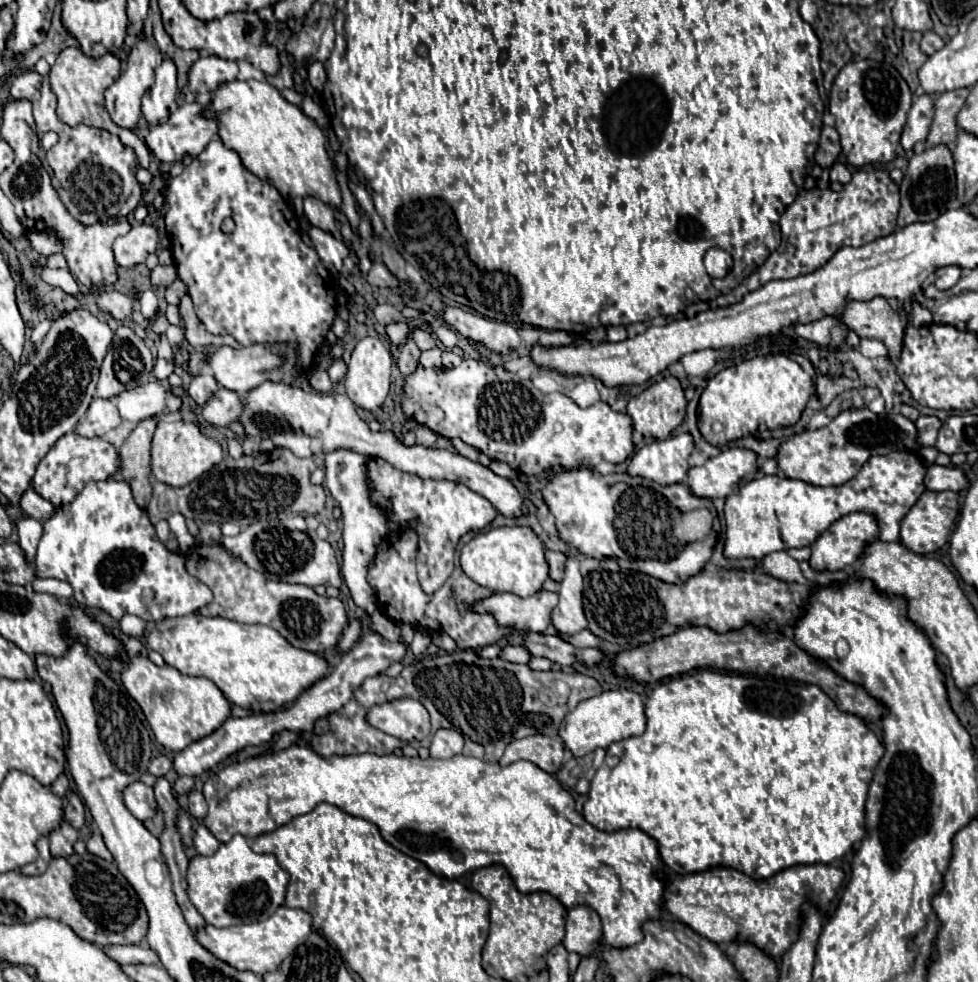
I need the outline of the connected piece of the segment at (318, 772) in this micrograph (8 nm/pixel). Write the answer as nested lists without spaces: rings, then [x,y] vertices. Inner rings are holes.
[[[295,743],[283,751],[247,757],[219,769],[205,781],[203,795],[209,803],[203,825],[221,843],[227,843],[235,833],[255,839],[297,815],[311,813],[319,803],[331,803],[349,815],[375,823],[389,845],[425,863],[439,877],[457,879],[481,867],[503,865],[521,893],[549,893],[565,907],[589,905],[595,909],[601,917],[607,945],[623,947],[639,943],[643,939],[641,923],[665,915],[661,909],[663,881],[653,877],[653,871],[663,869],[657,843],[639,829],[609,833],[587,823],[577,811],[573,817],[573,797],[559,781],[529,761],[501,767],[499,763],[465,755],[445,761],[375,753],[321,757],[311,747]]]

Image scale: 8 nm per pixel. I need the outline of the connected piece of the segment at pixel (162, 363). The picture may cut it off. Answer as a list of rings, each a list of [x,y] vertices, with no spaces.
[[[157,359],[155,367],[153,367],[153,371],[151,371],[151,375],[153,375],[157,381],[167,379],[171,373],[173,373],[173,363],[169,363],[169,361],[165,361],[165,359]]]

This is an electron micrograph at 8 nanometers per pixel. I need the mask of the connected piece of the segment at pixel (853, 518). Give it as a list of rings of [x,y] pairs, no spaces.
[[[851,513],[847,517],[841,517],[839,521],[835,521],[829,529],[825,529],[813,543],[811,543],[811,557],[809,557],[809,565],[815,571],[839,571],[847,565],[853,565],[853,561],[857,561],[863,553],[863,547],[867,543],[871,543],[873,539],[877,539],[877,525],[875,525],[875,517],[867,515],[867,513]]]

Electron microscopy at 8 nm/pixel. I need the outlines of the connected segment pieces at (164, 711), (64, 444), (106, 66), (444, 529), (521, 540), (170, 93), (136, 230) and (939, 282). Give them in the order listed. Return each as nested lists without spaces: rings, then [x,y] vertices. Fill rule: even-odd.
[[[137,655],[129,663],[127,671],[121,673],[121,679],[129,695],[141,705],[157,741],[167,751],[183,751],[191,743],[211,735],[231,717],[231,703],[213,681],[181,675],[169,665],[157,667],[143,655]]]
[[[77,431],[65,433],[53,447],[51,451],[41,459],[37,465],[37,473],[31,479],[31,487],[47,501],[51,501],[55,507],[65,505],[83,489],[87,481],[101,481],[109,479],[115,473],[121,471],[121,459],[113,443],[101,439],[101,437],[83,437]]]
[[[67,47],[59,53],[55,65],[51,67],[49,71],[49,83],[51,83],[51,89],[53,93],[57,95],[57,117],[65,123],[65,125],[79,125],[79,123],[85,123],[89,127],[99,127],[99,129],[107,129],[109,133],[115,133],[119,135],[123,141],[125,141],[125,129],[117,127],[107,109],[105,109],[105,89],[111,87],[119,77],[119,59],[111,53],[99,57],[99,59],[93,59],[93,57],[87,57],[83,55],[81,49],[77,47]]]
[[[369,461],[369,481],[373,487],[375,505],[387,509],[391,519],[397,523],[407,523],[411,519],[417,521],[415,531],[419,533],[419,583],[427,595],[433,595],[451,575],[453,551],[467,531],[485,529],[495,517],[497,509],[479,493],[471,491],[463,483],[455,481],[437,481],[437,479],[421,479],[417,475],[395,469],[387,461]],[[435,557],[441,557],[443,563],[435,563]]]
[[[499,527],[475,535],[461,549],[461,567],[475,583],[491,589],[493,593],[515,593],[519,597],[531,597],[541,591],[547,579],[547,563],[543,559],[543,543],[527,527]]]
[[[163,57],[163,63],[155,69],[155,83],[149,87],[149,91],[143,97],[143,117],[149,121],[149,125],[157,125],[167,117],[171,103],[177,95],[177,75],[175,75],[175,63],[169,57]]]
[[[135,225],[129,229],[129,233],[121,235],[113,243],[113,255],[117,265],[121,267],[133,267],[137,263],[143,263],[149,253],[157,249],[157,229],[153,225]]]
[[[941,267],[935,271],[935,287],[945,291],[945,289],[951,289],[957,281],[959,281],[959,273],[961,269],[959,267]]]

